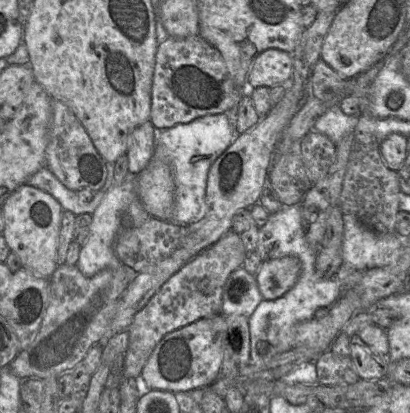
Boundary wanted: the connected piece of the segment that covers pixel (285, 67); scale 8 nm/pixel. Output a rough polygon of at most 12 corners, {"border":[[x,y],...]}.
{"border":[[270,48],[255,59],[248,89],[287,85],[293,57]]}

